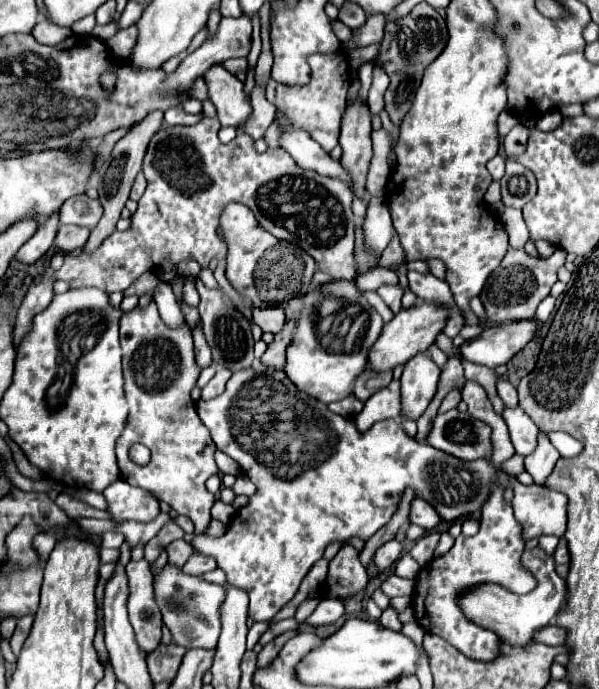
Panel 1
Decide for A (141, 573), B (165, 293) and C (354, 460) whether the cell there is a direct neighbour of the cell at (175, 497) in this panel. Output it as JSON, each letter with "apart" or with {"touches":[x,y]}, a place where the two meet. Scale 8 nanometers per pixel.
{"A":"apart","B":{"touches":[161,317]},"C":{"touches":[205,426]}}

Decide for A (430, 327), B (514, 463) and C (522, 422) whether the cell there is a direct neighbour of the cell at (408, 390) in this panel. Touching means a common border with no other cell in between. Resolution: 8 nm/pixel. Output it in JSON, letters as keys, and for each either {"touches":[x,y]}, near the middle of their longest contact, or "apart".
{"A":{"touches":[415,354]},"B":"apart","C":"apart"}

